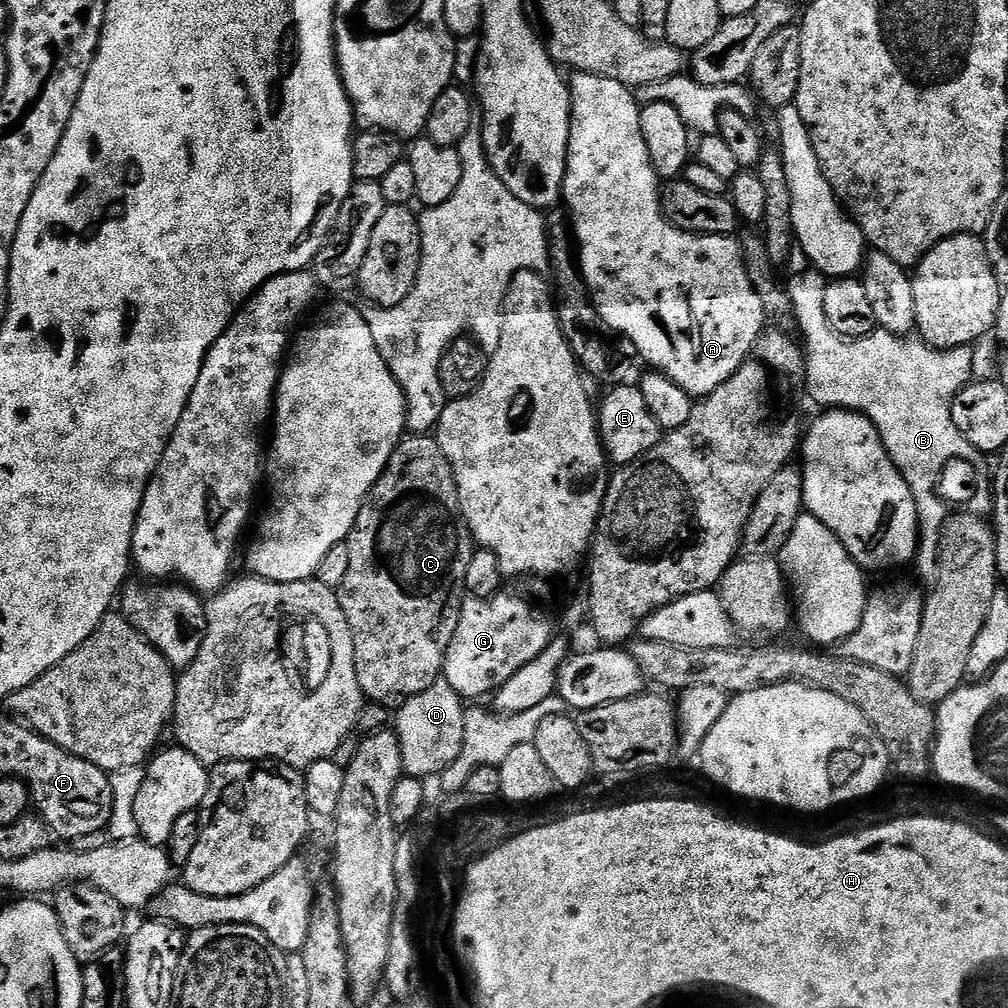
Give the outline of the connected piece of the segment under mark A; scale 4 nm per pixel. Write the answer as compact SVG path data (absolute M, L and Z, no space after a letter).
M576 72L573 77L572 125L562 200L572 221L588 293L602 322L630 338L649 369L661 372L688 396L709 396L744 365L766 328L761 299L747 276L741 245L732 236L706 236L671 224L660 205L662 180L650 162L646 138L642 138L641 105L636 103L633 89L589 72Z

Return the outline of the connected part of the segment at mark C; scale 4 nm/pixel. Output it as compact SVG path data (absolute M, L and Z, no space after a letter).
M408 434L401 439L390 462L384 467L383 474L380 475L378 482L364 500L362 510L354 522L346 543L350 546L350 567L338 590L338 595L342 614L346 614L346 622L350 622L350 634L354 634L354 666L357 667L358 686L364 692L365 701L399 706L414 694L422 694L422 690L430 690L430 686L434 686L437 680L441 679L446 650L450 646L450 638L454 638L454 630L458 630L460 607L466 599L464 586L466 569L470 566L470 558L474 551L472 532L468 529L468 524L462 515L452 464L446 458L446 454L442 454L442 446L438 446L435 435Z

